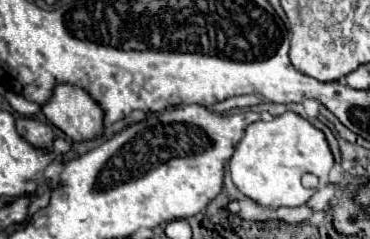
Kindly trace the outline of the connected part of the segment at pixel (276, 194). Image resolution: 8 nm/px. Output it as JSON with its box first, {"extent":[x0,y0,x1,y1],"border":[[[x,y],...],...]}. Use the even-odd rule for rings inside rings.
{"extent":[229,113,335,207],"border":[[[283,113],[271,121],[255,121],[245,129],[243,139],[235,147],[229,161],[231,179],[235,187],[261,207],[299,207],[313,195],[311,189],[301,185],[303,173],[319,177],[321,185],[327,185],[327,175],[335,165],[325,135],[315,129],[307,119],[297,113]]]}

